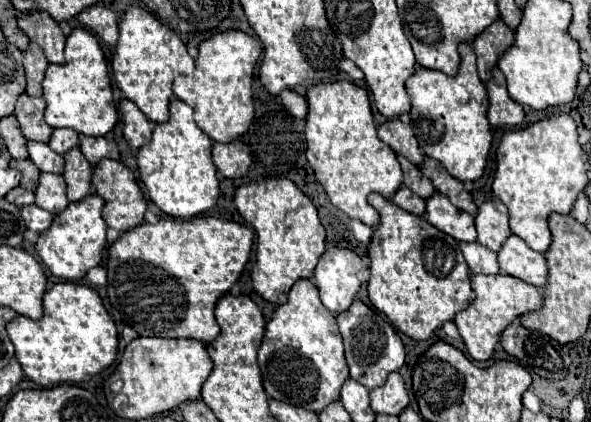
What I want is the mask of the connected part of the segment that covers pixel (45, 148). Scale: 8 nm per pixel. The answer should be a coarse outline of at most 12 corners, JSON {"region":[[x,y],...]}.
{"region":[[28,142],[30,160],[42,170],[64,174],[64,156],[44,142]]}

